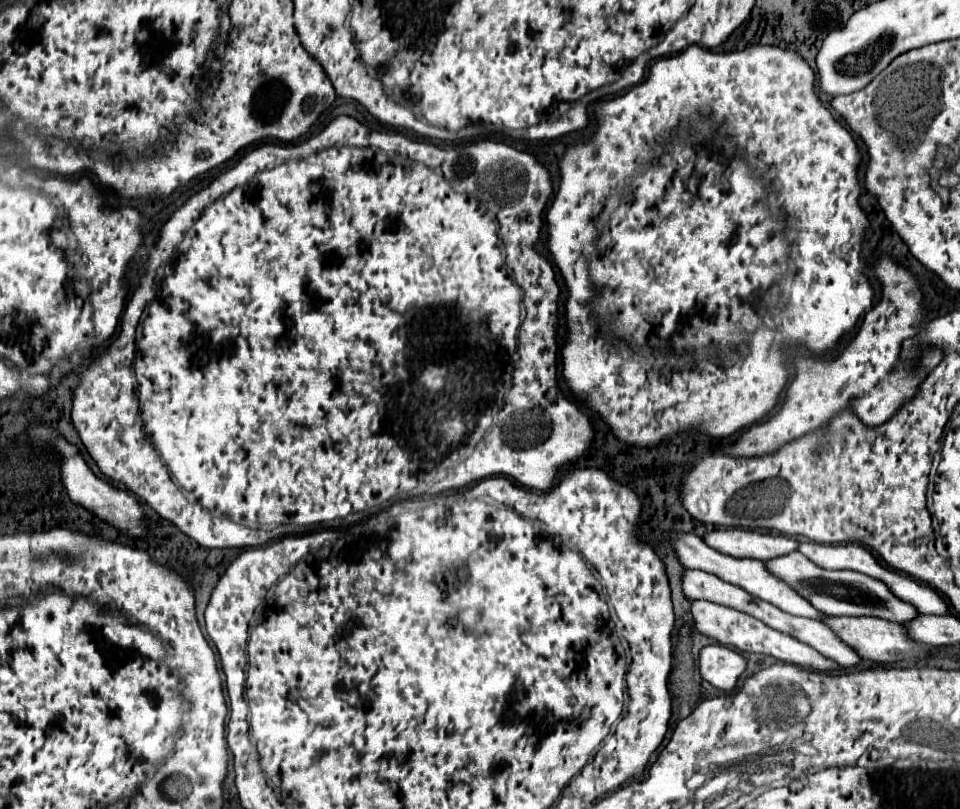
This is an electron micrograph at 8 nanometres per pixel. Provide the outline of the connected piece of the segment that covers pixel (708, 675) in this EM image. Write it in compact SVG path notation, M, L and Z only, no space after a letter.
M709 644L701 650L701 678L719 690L733 692L745 668L747 660L727 646Z

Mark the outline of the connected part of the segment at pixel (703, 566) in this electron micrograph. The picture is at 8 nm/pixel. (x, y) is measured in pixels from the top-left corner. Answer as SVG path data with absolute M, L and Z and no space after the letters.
M681 534L681 536L673 536L671 538L671 546L675 548L681 564L685 568L697 568L697 570L705 570L705 572L713 572L713 574L719 574L725 582L731 582L735 586L741 586L743 590L747 590L749 594L753 594L755 598L761 598L765 602L771 602L773 606L781 608L783 612L789 612L793 616L805 616L805 618L815 618L815 620L825 620L827 614L823 614L821 610L813 608L811 602L807 598L803 598L799 592L795 592L787 582L779 580L777 576L773 576L765 562L761 560L753 560L753 558L733 558L733 556L727 556L727 554L721 554L717 552L715 548L707 546L703 542L703 538L695 536L695 534Z

